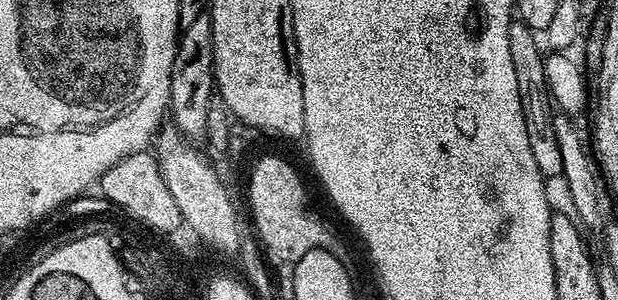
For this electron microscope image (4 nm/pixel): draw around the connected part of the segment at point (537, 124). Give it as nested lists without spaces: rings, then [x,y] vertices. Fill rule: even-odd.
[[[521,21],[511,22],[510,28],[508,29],[508,46],[512,52],[512,69],[516,69],[516,85],[520,89],[520,105],[524,109],[524,125],[528,129],[528,145],[532,145],[532,157],[536,157],[536,165],[543,177],[561,175],[560,146],[556,141],[556,133],[553,132],[554,115],[552,114],[552,100],[548,94],[546,78],[544,77],[546,60],[544,58],[543,48],[540,46],[540,43],[540,48],[538,48],[538,43],[534,39],[537,39],[535,32],[531,31],[525,23]]]

